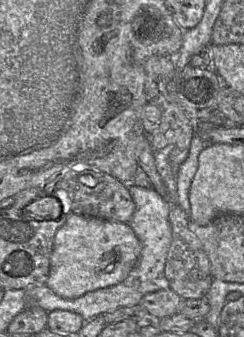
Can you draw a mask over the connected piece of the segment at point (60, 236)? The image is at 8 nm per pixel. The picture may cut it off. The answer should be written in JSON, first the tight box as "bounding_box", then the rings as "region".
{"bounding_box":[46,214,141,299],"region":[[[71,214],[54,237],[46,286],[65,299],[122,282],[138,261],[141,244],[128,223]]]}

